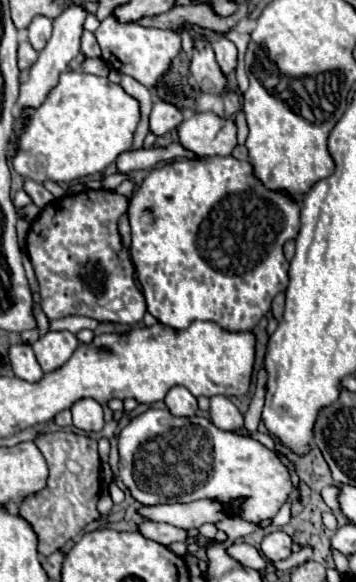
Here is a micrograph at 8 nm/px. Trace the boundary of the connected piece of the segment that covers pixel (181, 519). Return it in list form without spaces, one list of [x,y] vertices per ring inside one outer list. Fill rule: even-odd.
[[[197,500],[189,504],[167,504],[167,506],[141,506],[139,516],[153,522],[165,522],[177,528],[199,528],[205,522],[217,522],[225,518],[223,504],[213,500]]]

